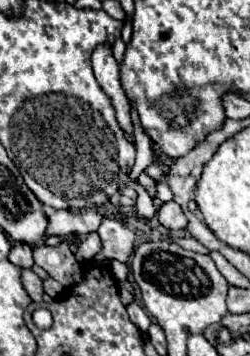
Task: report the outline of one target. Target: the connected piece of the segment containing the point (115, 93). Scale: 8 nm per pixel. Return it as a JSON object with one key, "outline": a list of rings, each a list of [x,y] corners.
{"outline":[[[111,44],[97,46],[93,56],[91,56],[91,62],[93,62],[93,72],[95,72],[99,86],[111,98],[119,126],[125,132],[133,132],[133,122],[131,122],[131,114],[129,114],[131,106],[129,106],[127,98],[123,96],[123,90],[121,90],[121,84],[119,84],[119,64],[113,58]]]}

